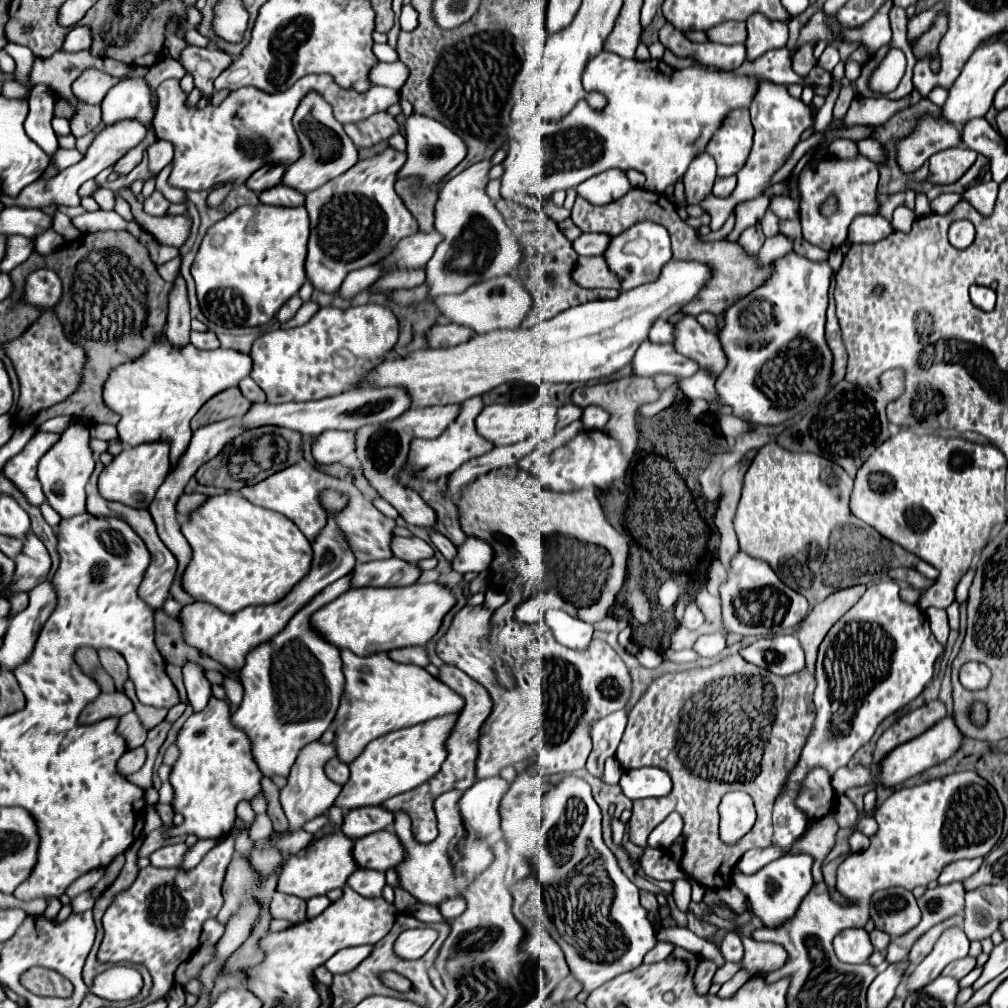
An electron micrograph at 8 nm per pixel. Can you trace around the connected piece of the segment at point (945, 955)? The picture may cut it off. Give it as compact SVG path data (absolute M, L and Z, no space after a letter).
M948 927L940 939L936 941L930 955L914 969L914 973L906 979L906 989L916 991L928 985L932 979L940 975L940 971L954 959L962 959L968 955L970 941L964 935L962 927Z

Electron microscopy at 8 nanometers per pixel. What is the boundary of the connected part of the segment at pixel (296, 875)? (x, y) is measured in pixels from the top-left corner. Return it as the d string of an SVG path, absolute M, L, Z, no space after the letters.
M338 831L336 835L326 835L324 839L318 839L310 847L298 851L296 855L290 855L282 867L278 891L296 895L302 899L310 899L316 895L326 895L332 889L344 887L346 879L358 869L354 857L352 857L352 845L354 845L354 841Z

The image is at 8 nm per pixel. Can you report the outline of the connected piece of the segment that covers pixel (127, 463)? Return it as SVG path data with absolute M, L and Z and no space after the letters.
M146 443L136 449L124 447L120 455L114 457L110 465L104 467L104 471L98 477L98 491L106 501L116 501L132 509L148 509L154 501L154 495L158 487L164 483L166 475L170 471L170 459L168 459L168 443Z

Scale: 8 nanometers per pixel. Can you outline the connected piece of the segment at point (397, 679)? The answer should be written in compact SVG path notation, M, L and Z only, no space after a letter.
M342 649L344 661L344 695L340 709L336 713L336 749L342 763L352 763L370 741L382 737L390 731L414 727L418 723L462 713L466 699L442 683L438 677L430 675L424 667L402 665L388 659L388 653L376 653L360 657L348 649Z

